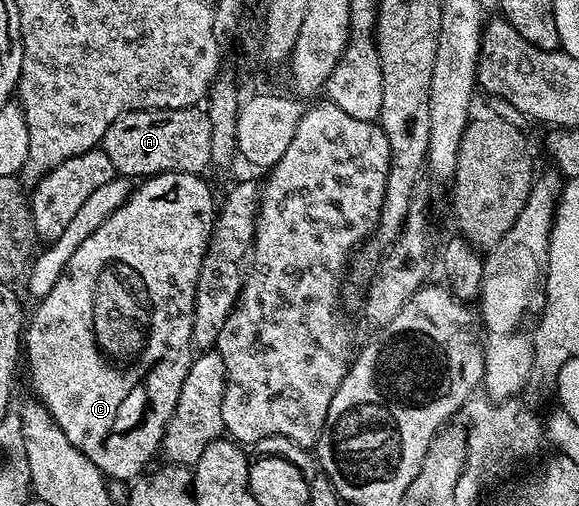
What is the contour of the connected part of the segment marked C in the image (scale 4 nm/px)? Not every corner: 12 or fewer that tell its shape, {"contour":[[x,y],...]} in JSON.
{"contour":[[149,176],[22,337],[109,481],[161,451],[218,200]]}

